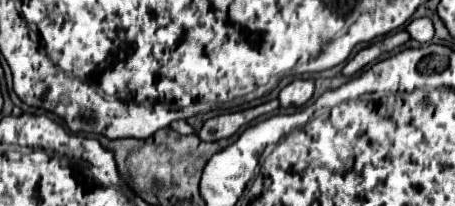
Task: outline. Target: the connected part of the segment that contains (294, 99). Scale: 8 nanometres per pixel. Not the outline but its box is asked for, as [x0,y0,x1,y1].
[279,79,313,107]

